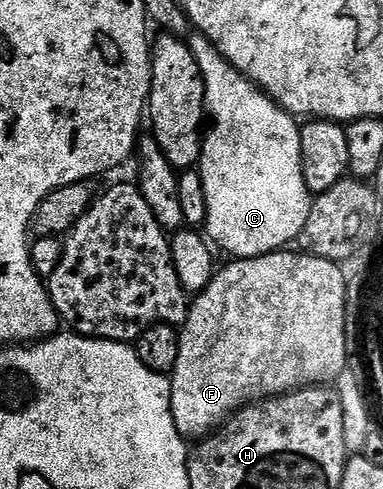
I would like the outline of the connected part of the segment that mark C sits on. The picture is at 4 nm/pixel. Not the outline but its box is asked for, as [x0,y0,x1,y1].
[189,32,313,259]

